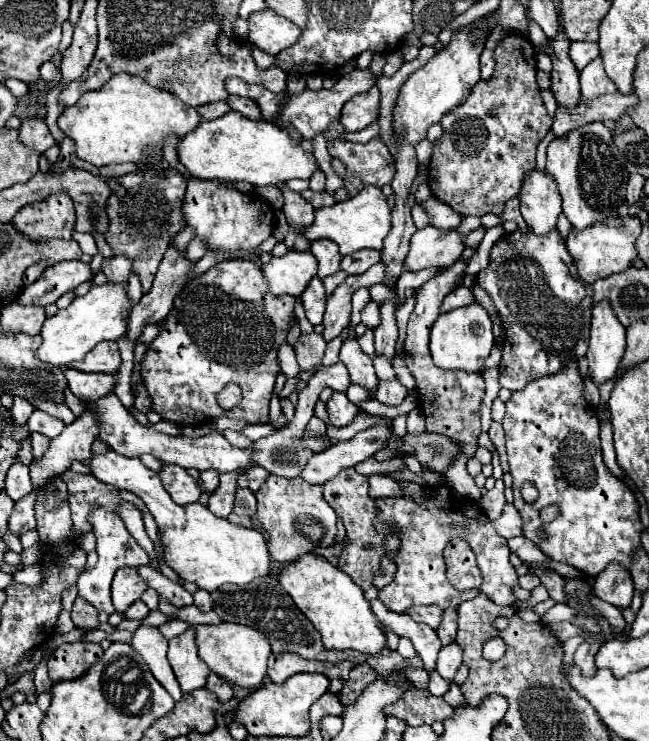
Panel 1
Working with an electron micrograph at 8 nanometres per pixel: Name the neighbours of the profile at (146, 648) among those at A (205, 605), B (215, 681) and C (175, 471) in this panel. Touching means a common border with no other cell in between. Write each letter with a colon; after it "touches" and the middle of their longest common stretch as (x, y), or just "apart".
A: apart
B: apart
C: apart

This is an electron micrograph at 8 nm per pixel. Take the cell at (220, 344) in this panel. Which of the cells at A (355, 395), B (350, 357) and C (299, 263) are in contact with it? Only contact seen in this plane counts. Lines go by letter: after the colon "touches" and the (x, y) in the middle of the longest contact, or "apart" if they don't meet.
A: apart
B: apart
C: touches (270, 290)

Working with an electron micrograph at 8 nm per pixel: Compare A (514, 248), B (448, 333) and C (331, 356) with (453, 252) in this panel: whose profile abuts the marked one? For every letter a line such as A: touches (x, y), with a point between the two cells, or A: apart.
A: apart
B: apart
C: apart

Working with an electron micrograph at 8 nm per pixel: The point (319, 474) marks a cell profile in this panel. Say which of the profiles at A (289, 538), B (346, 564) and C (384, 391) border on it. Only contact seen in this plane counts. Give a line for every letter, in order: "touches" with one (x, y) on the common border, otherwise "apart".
A: touches (309, 482)
B: touches (337, 474)
C: apart

